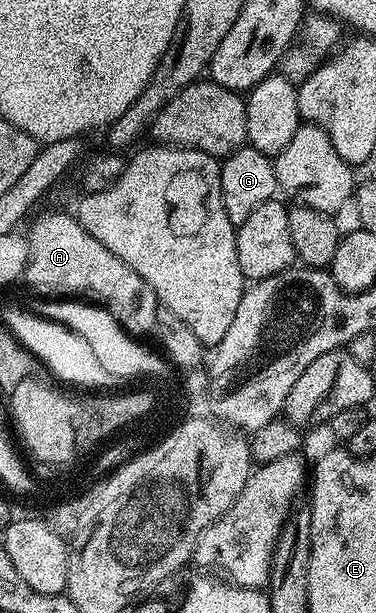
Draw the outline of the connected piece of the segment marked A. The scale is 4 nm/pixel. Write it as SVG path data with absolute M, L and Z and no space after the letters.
M43 213L35 222L31 233L26 234L31 248L31 261L27 265L25 281L35 289L52 289L55 295L70 295L75 299L90 299L103 306L120 322L124 331L136 339L146 333L154 334L157 311L160 307L157 295L129 263L117 259L109 247L101 247L85 227L81 227L78 216L67 213Z

